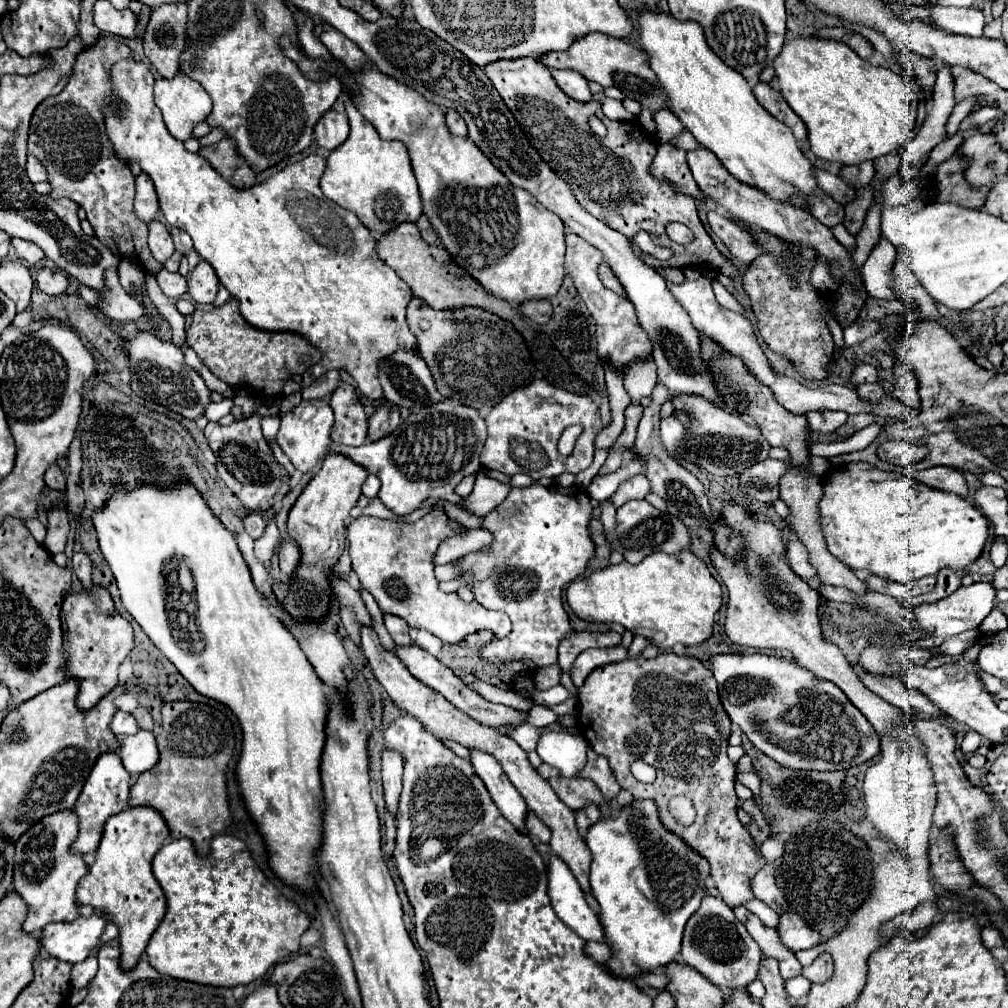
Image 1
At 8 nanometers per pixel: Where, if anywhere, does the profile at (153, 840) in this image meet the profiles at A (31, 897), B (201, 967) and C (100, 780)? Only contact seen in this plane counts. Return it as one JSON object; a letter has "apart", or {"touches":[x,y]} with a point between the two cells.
{"A":{"touches":[77,885]},"B":{"touches":[162,891]},"C":{"touches":[105,823]}}

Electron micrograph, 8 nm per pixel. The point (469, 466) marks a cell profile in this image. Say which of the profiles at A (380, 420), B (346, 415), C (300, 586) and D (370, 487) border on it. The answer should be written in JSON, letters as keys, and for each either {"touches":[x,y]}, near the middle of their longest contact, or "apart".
{"A":{"touches":[385,435]},"B":{"touches":[349,445]},"C":{"touches":[351,459]},"D":{"touches":[379,482]}}

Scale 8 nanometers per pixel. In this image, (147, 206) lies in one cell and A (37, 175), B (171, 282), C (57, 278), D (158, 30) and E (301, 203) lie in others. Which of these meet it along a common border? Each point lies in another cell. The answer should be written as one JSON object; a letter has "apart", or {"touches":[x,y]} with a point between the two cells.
{"A":"apart","B":"apart","C":"apart","D":"apart","E":{"touches":[154,188]}}

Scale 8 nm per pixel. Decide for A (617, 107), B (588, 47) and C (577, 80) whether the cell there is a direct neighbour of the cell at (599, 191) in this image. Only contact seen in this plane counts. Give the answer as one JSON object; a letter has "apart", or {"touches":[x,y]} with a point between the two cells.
{"A":{"touches":[611,119]},"B":{"touches":[543,64]},"C":{"touches":[565,93]}}

